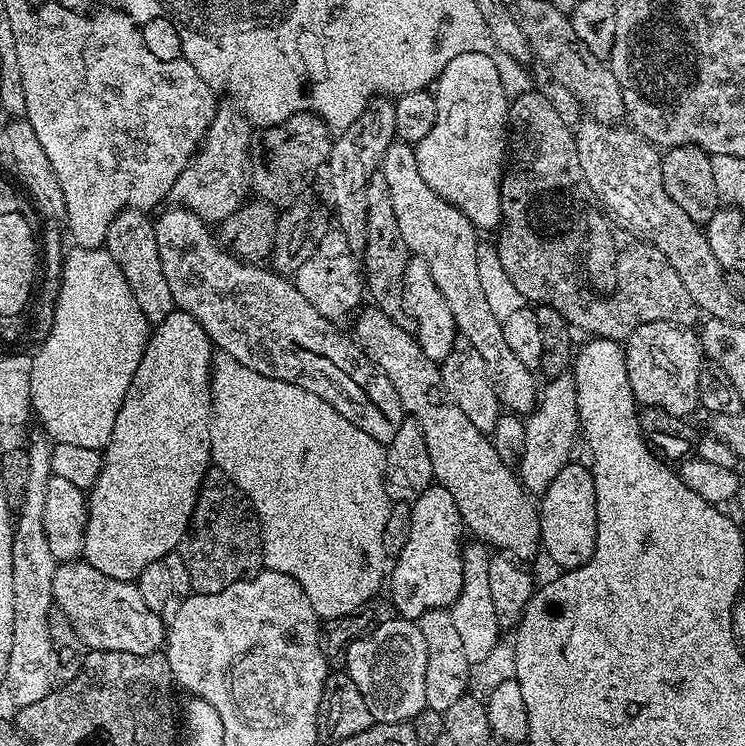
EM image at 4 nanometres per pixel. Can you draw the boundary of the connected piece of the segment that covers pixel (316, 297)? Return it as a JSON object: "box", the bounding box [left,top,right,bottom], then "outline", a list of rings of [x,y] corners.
{"box":[294,230,366,322],"outline":[[[330,230],[326,238],[318,242],[318,250],[314,250],[314,254],[310,254],[310,258],[298,266],[294,283],[302,298],[306,298],[310,306],[318,310],[318,314],[333,322],[341,322],[348,315],[351,317],[361,307],[360,299],[366,296],[361,261],[357,253],[350,250],[350,242],[339,230]]]}

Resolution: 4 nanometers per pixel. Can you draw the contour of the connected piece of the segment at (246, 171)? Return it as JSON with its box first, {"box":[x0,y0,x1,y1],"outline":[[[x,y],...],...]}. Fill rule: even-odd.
{"box":[168,107,254,222],"outline":[[[217,107],[206,134],[200,140],[200,147],[190,158],[186,170],[178,174],[178,182],[174,182],[168,195],[173,205],[189,208],[205,222],[230,218],[230,214],[245,203],[250,192],[250,149],[254,143],[254,128],[239,108],[227,107]]]}

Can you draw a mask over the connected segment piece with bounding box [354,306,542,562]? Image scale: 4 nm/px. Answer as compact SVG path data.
M375 306L365 307L355 317L356 332L354 339L368 359L376 365L379 372L384 372L390 378L390 386L398 394L398 402L402 402L405 413L415 420L422 430L422 438L426 442L426 454L430 454L432 479L439 487L445 488L454 498L454 506L458 506L458 514L463 527L473 532L477 541L507 554L520 562L532 560L536 551L541 551L540 513L538 504L521 484L519 475L510 469L509 461L503 460L498 454L495 443L485 433L479 432L470 423L470 418L462 414L462 409L450 398L450 394L442 387L439 363L426 354L422 354L422 346L418 346L415 335L409 329L398 326L386 318Z

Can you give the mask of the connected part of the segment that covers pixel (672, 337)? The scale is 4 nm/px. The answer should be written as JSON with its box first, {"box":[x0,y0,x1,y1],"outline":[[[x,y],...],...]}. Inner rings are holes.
{"box":[623,322,702,417],"outline":[[[646,322],[638,326],[623,341],[624,361],[626,362],[626,374],[630,378],[630,390],[634,394],[637,405],[646,408],[666,410],[666,414],[691,417],[692,411],[700,408],[698,398],[698,374],[702,363],[700,337],[691,327],[671,324],[670,322]]]}

